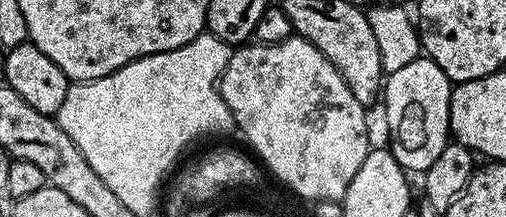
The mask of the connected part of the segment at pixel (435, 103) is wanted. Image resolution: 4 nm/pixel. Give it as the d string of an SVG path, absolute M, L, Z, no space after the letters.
M422 54L417 60L408 62L406 66L396 70L395 73L387 75L384 80L384 104L386 100L386 128L390 131L388 147L396 162L406 169L407 173L424 174L436 158L440 158L444 146L451 143L450 134L450 90L452 81L446 77L444 70L436 66L429 56Z

